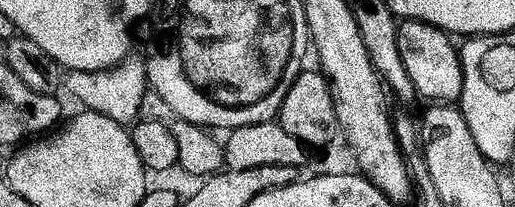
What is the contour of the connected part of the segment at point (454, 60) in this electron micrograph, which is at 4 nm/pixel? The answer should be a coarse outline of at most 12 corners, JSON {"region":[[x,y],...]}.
{"region":[[432,24],[399,25],[401,62],[427,102],[463,98],[463,57]]}

